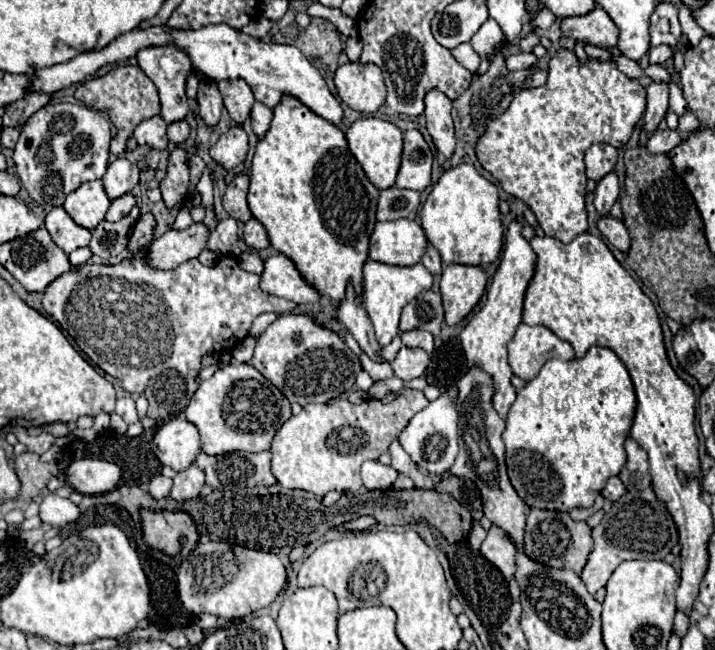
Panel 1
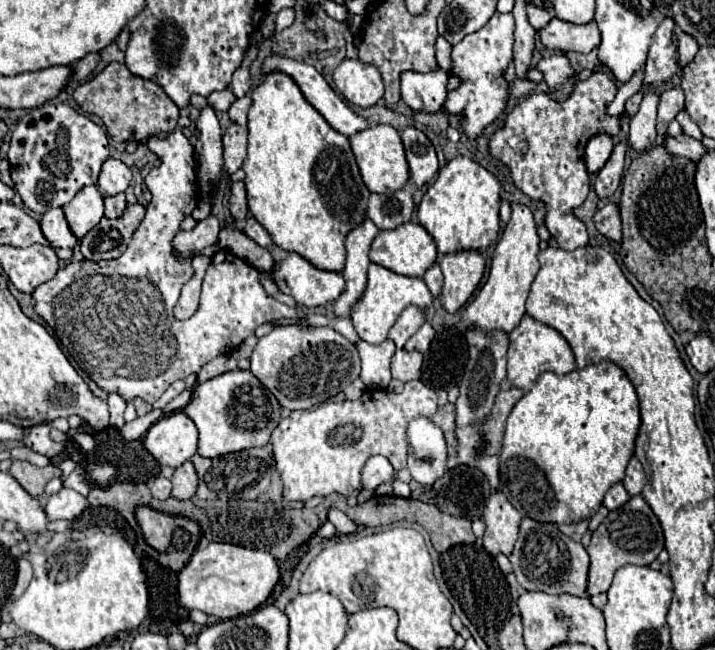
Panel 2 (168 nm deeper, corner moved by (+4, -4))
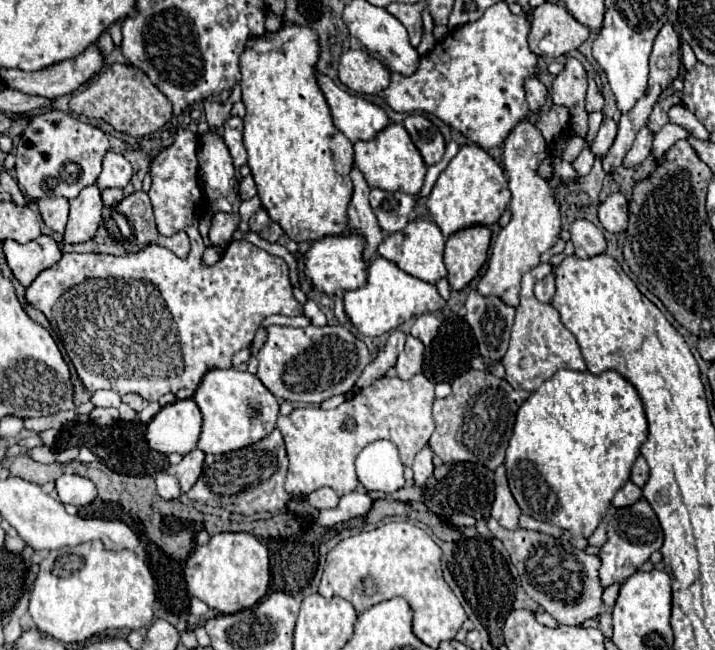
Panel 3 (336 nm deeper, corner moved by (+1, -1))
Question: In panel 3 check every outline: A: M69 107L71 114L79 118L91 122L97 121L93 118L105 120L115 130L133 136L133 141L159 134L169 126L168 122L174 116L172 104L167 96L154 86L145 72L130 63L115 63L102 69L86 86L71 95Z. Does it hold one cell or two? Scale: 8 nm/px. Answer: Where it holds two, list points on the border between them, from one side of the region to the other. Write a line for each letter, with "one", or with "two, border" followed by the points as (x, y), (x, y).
A: one

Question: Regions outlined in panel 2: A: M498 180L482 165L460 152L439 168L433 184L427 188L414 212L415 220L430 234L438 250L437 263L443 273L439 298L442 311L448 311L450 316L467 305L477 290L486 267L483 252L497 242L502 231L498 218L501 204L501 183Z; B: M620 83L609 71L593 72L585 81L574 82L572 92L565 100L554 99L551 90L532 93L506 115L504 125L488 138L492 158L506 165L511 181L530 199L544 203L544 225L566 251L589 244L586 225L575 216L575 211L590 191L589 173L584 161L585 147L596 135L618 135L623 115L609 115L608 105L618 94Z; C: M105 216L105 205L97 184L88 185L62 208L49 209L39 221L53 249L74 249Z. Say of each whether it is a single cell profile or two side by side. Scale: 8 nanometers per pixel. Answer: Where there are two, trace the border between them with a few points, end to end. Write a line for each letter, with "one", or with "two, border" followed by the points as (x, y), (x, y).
A: two, border (482, 252), (470, 249), (439, 256)
B: one
C: two, border (62, 208), (67, 225), (80, 239)

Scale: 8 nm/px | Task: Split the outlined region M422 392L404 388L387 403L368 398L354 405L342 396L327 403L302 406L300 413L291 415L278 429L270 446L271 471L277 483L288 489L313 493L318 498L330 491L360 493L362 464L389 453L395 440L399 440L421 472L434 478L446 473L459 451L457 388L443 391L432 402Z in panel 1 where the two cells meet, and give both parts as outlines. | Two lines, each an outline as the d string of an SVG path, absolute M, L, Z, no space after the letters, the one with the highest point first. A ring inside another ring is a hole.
M452 387L442 392L436 400L428 404L410 419L408 425L400 432L399 443L404 451L418 466L418 470L438 478L449 471L459 451L458 410L456 410L457 388Z
M404 388L387 403L368 398L354 405L342 396L327 403L302 406L300 413L291 415L278 429L270 446L271 471L277 483L288 489L313 493L318 498L330 491L360 493L363 489L362 464L389 453L391 443L399 440L400 432L410 419L428 407L431 402L422 392Z

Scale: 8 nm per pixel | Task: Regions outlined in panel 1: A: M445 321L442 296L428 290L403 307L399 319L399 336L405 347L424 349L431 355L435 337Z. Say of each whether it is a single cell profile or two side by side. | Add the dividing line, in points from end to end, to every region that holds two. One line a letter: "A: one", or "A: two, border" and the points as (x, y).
A: two, border (399, 332), (412, 328), (421, 328), (427, 330), (434, 337)

